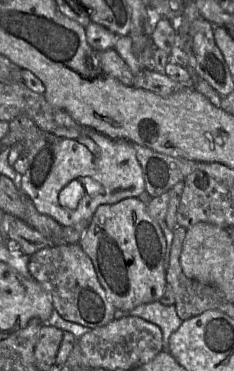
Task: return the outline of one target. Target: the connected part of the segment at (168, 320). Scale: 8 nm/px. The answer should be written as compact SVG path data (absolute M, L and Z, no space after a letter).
M155 301L141 304L128 312L129 315L140 317L160 327L163 334L163 350L168 351L170 336L182 323L175 305L163 305Z

